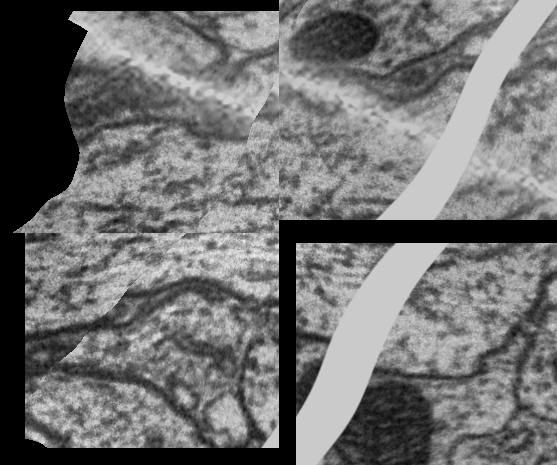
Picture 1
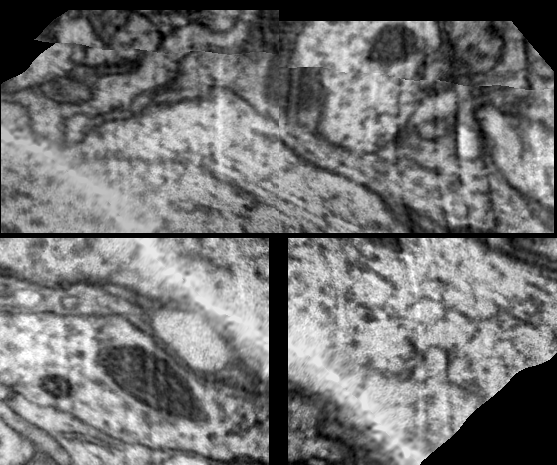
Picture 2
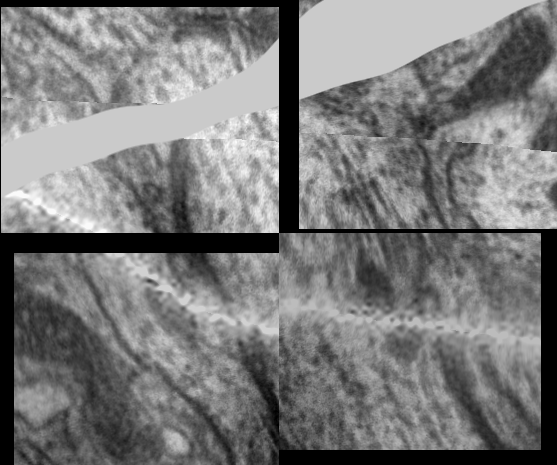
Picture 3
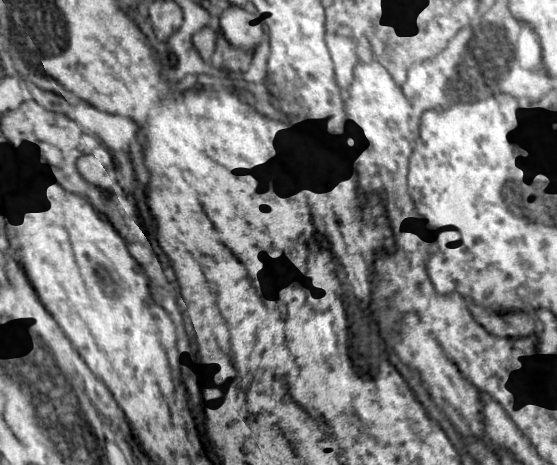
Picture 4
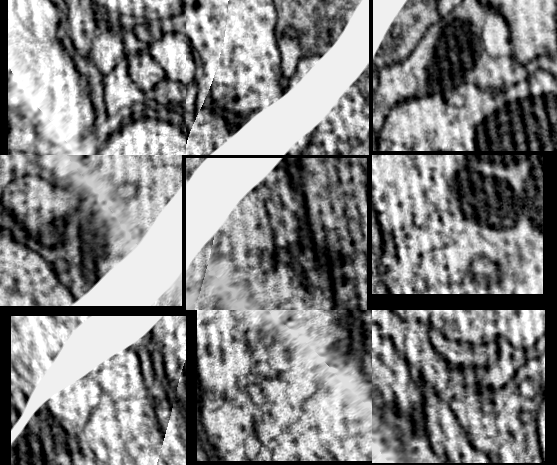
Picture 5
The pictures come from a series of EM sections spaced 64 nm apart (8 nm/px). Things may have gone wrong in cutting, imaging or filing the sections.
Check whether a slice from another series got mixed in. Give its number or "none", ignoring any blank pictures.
none

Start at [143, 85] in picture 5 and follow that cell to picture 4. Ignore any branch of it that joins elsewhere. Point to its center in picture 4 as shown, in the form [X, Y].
[204, 41]

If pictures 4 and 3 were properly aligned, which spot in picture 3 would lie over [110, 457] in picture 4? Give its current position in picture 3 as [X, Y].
[172, 445]

